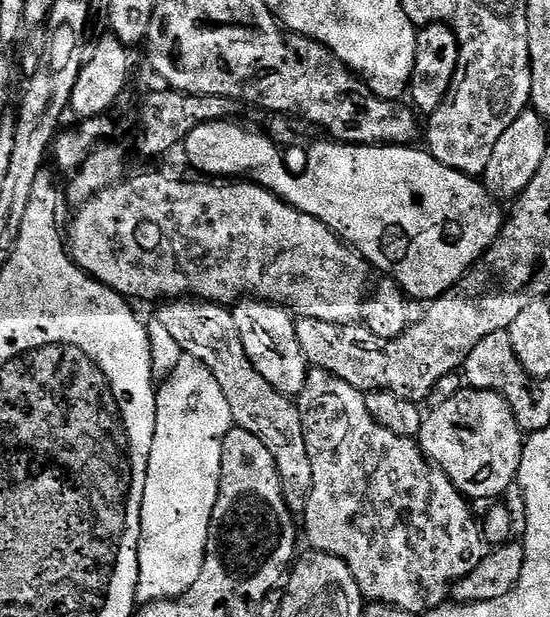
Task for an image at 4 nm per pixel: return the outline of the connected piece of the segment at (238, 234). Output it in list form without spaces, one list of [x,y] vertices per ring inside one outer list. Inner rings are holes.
[[[138,175],[134,180],[124,181],[116,187],[110,187],[99,195],[89,199],[77,208],[78,216],[74,219],[74,228],[70,231],[70,243],[68,242],[68,254],[74,260],[75,265],[92,279],[97,279],[105,287],[111,287],[117,295],[127,300],[134,299],[158,299],[157,301],[178,301],[183,297],[193,297],[198,301],[205,301],[217,305],[234,305],[247,297],[263,303],[272,303],[286,308],[298,319],[315,319],[335,325],[354,325],[364,315],[364,308],[368,303],[368,291],[366,295],[366,282],[372,276],[371,268],[365,259],[357,251],[343,243],[337,235],[331,231],[328,225],[324,225],[316,217],[312,217],[303,211],[297,211],[289,207],[283,199],[273,195],[267,187],[260,187],[257,183],[249,181],[234,181],[231,187],[217,187],[217,182],[202,181],[206,183],[181,183],[178,179],[165,179],[162,175]]]

